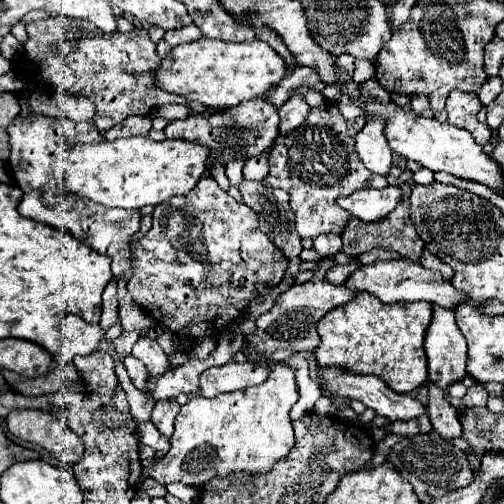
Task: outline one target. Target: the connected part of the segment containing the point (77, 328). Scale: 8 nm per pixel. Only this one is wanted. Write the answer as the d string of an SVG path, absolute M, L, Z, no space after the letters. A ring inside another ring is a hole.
M68 315L64 319L62 349L60 353L54 355L54 363L66 365L66 363L72 363L74 355L90 355L92 351L96 351L102 335L104 333L100 325L86 323L78 315Z

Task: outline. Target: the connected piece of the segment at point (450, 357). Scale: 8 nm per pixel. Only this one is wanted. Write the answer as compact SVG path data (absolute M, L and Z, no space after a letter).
M434 305L434 319L426 335L428 381L448 391L452 383L464 379L466 371L466 341L458 331L454 313Z

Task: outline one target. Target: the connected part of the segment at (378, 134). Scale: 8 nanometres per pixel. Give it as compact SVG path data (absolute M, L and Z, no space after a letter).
M374 119L368 121L362 131L356 135L356 153L360 161L378 175L388 175L392 167L392 149L386 143L386 137L382 133L384 123Z

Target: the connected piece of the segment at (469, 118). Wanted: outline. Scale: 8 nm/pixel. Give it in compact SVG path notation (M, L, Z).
M452 91L446 101L448 111L448 123L466 129L472 133L478 145L484 145L490 141L490 127L486 123L480 123L476 119L476 113L482 109L482 103L478 101L476 93L464 93L464 91Z

